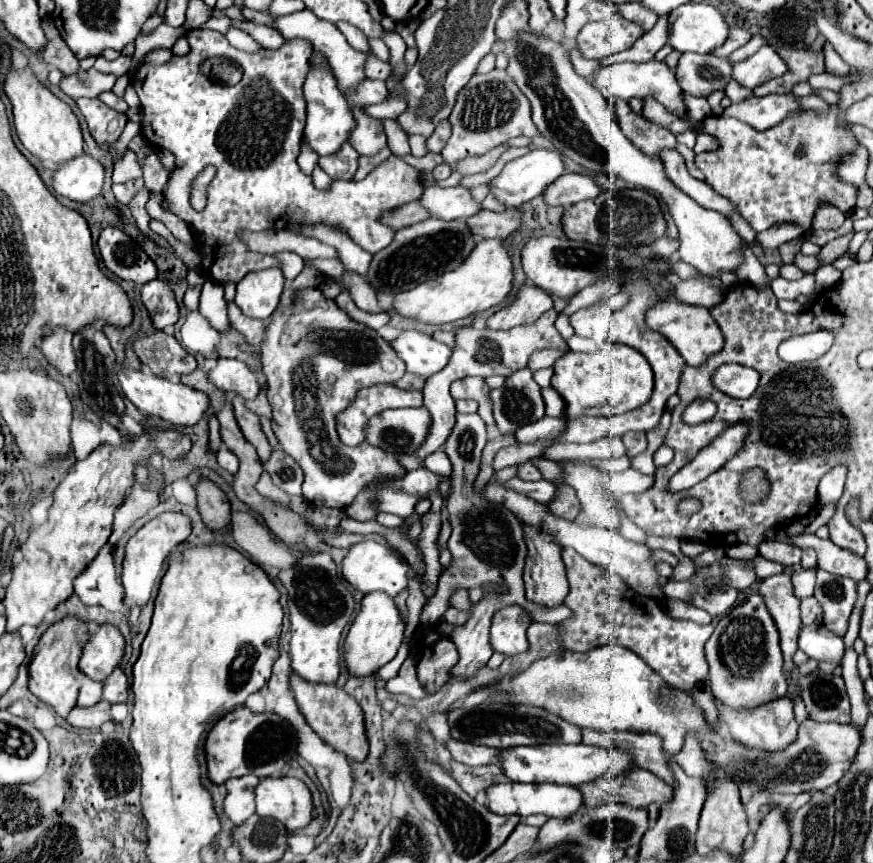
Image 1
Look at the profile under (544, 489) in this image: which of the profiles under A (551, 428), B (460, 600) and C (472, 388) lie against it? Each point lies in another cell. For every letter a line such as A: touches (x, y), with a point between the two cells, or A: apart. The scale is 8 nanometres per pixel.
A: apart
B: apart
C: apart

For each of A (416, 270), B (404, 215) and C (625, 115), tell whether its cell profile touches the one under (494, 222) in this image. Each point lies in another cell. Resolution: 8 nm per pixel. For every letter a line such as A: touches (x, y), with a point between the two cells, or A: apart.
A: touches (471, 230)
B: apart
C: apart

